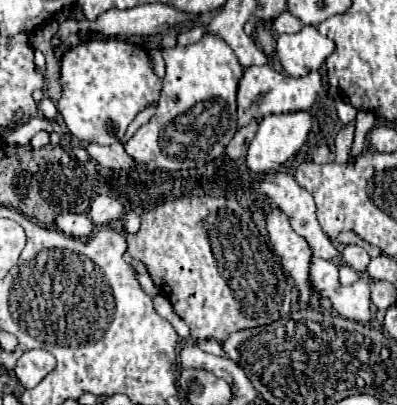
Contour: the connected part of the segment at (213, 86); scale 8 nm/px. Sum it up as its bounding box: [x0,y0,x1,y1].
[124,34,242,172]

